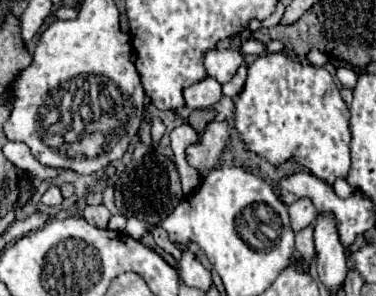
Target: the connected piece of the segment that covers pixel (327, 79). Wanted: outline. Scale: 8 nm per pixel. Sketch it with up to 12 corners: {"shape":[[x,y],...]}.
{"shape":[[284,53],[248,67],[246,149],[328,185],[350,173],[332,75]]}

